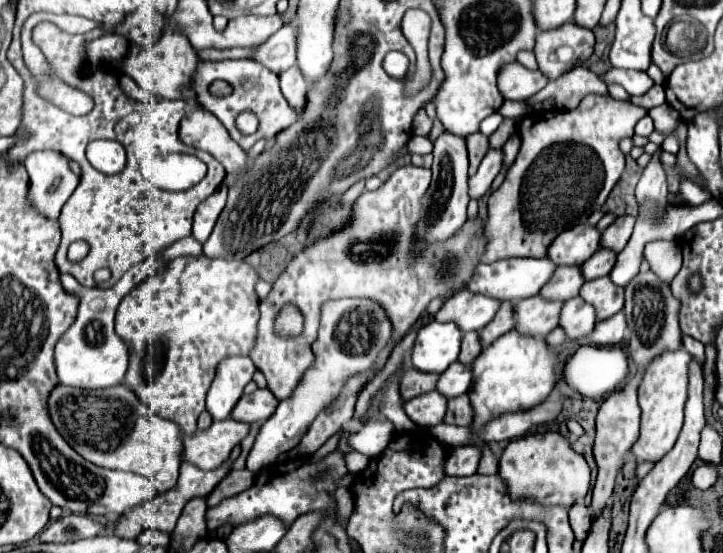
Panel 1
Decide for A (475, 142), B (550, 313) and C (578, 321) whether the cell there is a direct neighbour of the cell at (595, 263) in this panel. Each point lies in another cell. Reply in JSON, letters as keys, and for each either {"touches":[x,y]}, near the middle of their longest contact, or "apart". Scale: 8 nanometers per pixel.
{"A":"apart","B":"apart","C":"apart"}

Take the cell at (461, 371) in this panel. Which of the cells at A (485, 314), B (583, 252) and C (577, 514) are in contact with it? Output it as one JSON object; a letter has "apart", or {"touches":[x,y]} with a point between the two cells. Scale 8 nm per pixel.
{"A":"apart","B":"apart","C":"apart"}

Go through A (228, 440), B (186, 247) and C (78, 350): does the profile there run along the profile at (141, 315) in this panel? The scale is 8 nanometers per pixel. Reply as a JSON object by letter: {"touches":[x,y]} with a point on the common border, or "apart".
{"A":{"touches":[190,434]},"B":{"touches":[184,255]},"C":{"touches":[115,314]}}

